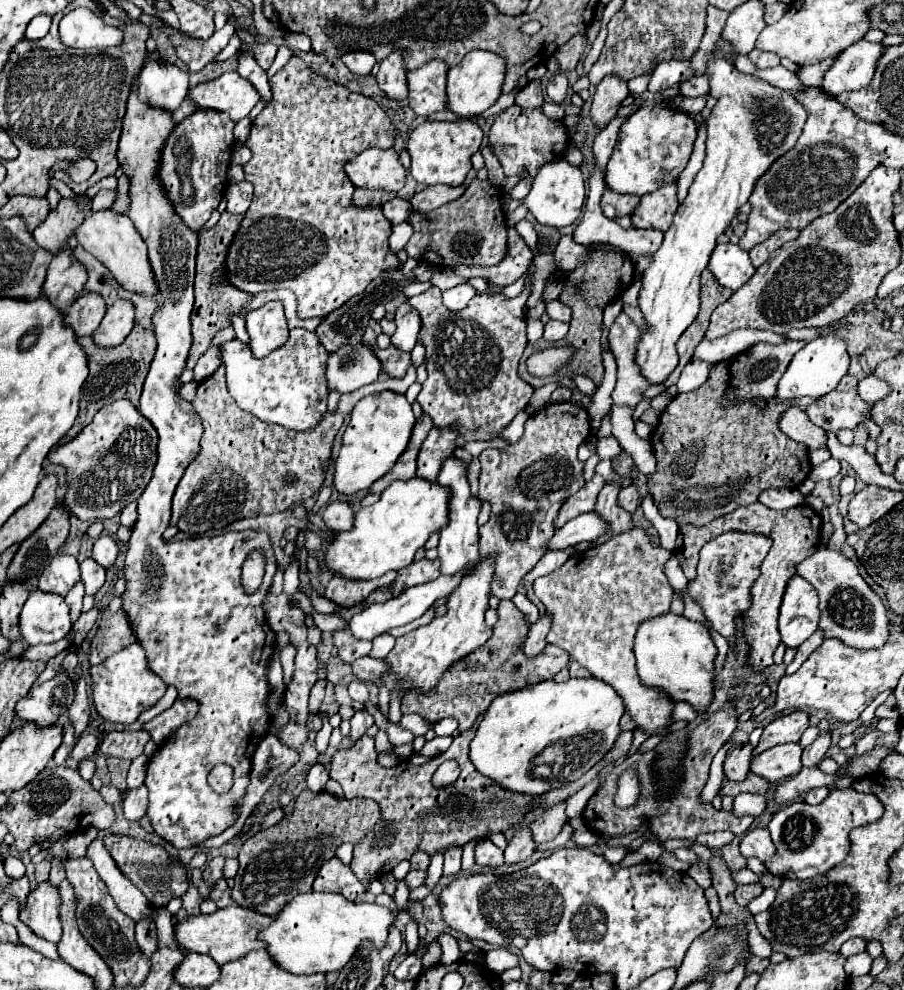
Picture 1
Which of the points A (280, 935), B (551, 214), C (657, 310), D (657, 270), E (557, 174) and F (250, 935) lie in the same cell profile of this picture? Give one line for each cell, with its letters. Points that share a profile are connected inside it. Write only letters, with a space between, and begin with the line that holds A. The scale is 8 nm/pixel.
A
B E
C D
F

